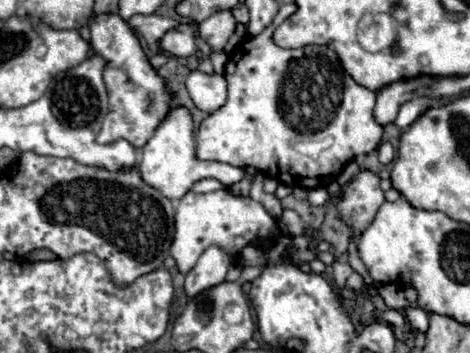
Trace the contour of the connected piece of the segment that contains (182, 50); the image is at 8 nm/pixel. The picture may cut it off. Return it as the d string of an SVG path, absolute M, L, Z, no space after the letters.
M183 24L183 30L173 28L173 30L165 32L157 44L163 52L167 52L171 56L191 56L197 52L195 34L197 34L197 30L193 26Z

